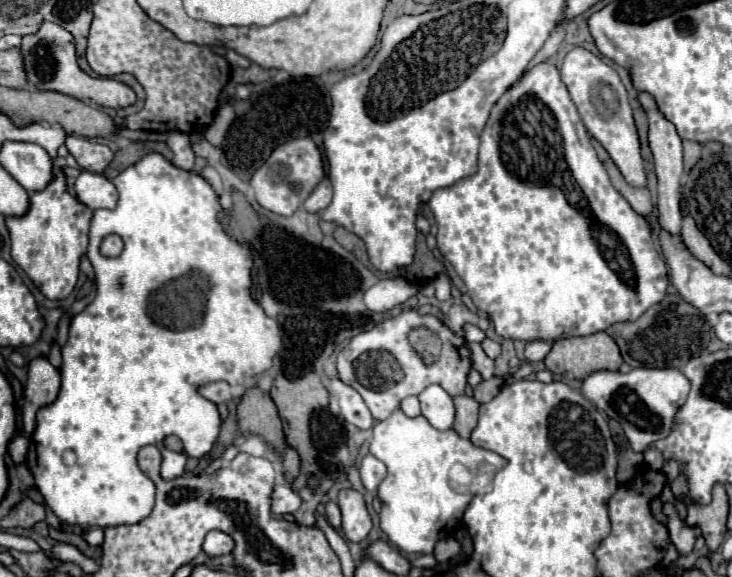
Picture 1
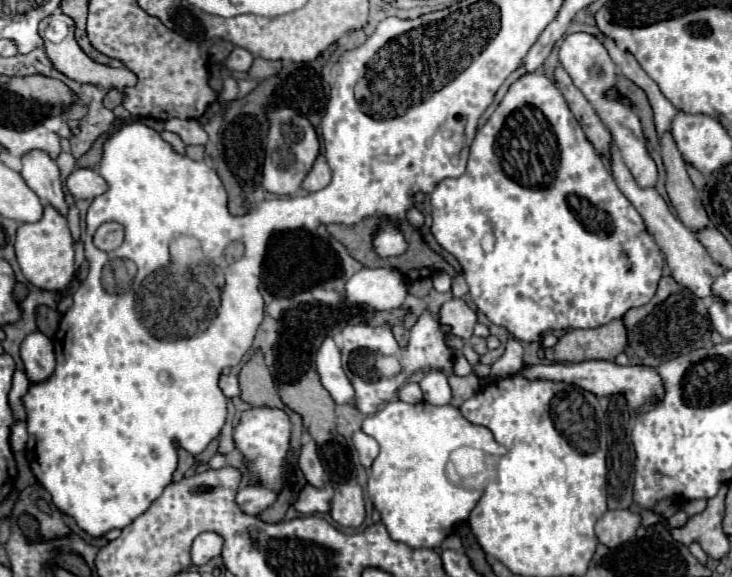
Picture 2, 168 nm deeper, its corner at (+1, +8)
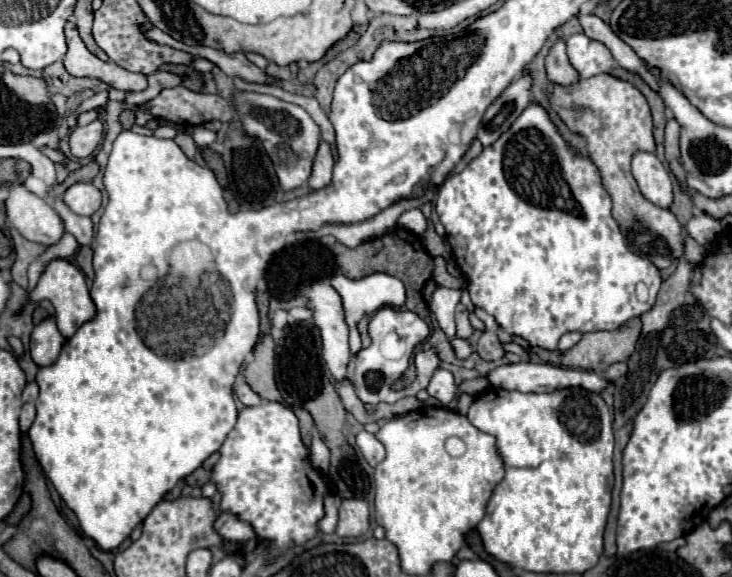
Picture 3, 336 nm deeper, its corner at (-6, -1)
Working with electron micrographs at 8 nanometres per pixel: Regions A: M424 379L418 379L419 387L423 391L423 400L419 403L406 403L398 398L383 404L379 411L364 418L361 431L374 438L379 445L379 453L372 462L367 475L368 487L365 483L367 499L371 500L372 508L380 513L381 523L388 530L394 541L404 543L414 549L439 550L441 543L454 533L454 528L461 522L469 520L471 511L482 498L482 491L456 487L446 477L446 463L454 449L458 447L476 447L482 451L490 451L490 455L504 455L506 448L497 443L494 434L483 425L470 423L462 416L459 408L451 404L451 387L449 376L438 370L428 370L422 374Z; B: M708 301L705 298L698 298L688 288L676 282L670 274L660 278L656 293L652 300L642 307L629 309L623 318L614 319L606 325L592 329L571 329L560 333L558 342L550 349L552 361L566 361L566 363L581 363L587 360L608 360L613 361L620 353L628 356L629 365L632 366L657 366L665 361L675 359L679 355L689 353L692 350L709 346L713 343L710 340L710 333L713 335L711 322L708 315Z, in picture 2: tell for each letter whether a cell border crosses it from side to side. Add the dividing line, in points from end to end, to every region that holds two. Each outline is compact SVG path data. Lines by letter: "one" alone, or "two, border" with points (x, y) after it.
A: two, border (423, 400), (434, 405), (450, 404)
B: two, border (623, 318), (626, 329), (626, 343), (623, 351)

